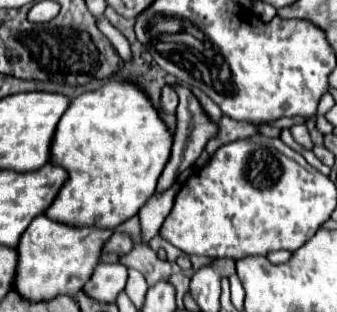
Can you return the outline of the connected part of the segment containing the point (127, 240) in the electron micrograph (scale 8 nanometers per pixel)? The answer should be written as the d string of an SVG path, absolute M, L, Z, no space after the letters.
M115 232L103 248L103 252L117 252L121 256L131 252L131 250L133 250L133 240L129 234L123 234L123 232Z

